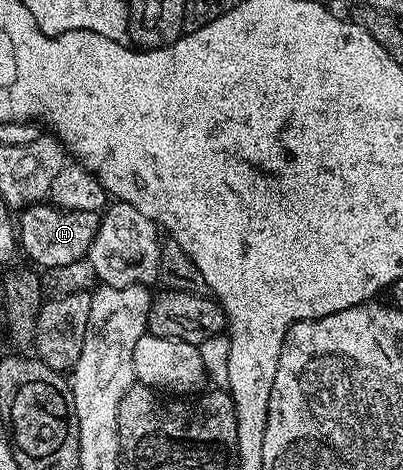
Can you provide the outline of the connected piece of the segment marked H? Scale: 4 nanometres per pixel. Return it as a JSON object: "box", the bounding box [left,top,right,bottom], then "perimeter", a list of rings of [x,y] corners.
{"box":[17,204,100,270],"perimeter":[[[54,204],[26,207],[17,218],[17,242],[36,267],[48,270],[85,258],[97,236],[100,215],[94,210],[60,210]]]}

